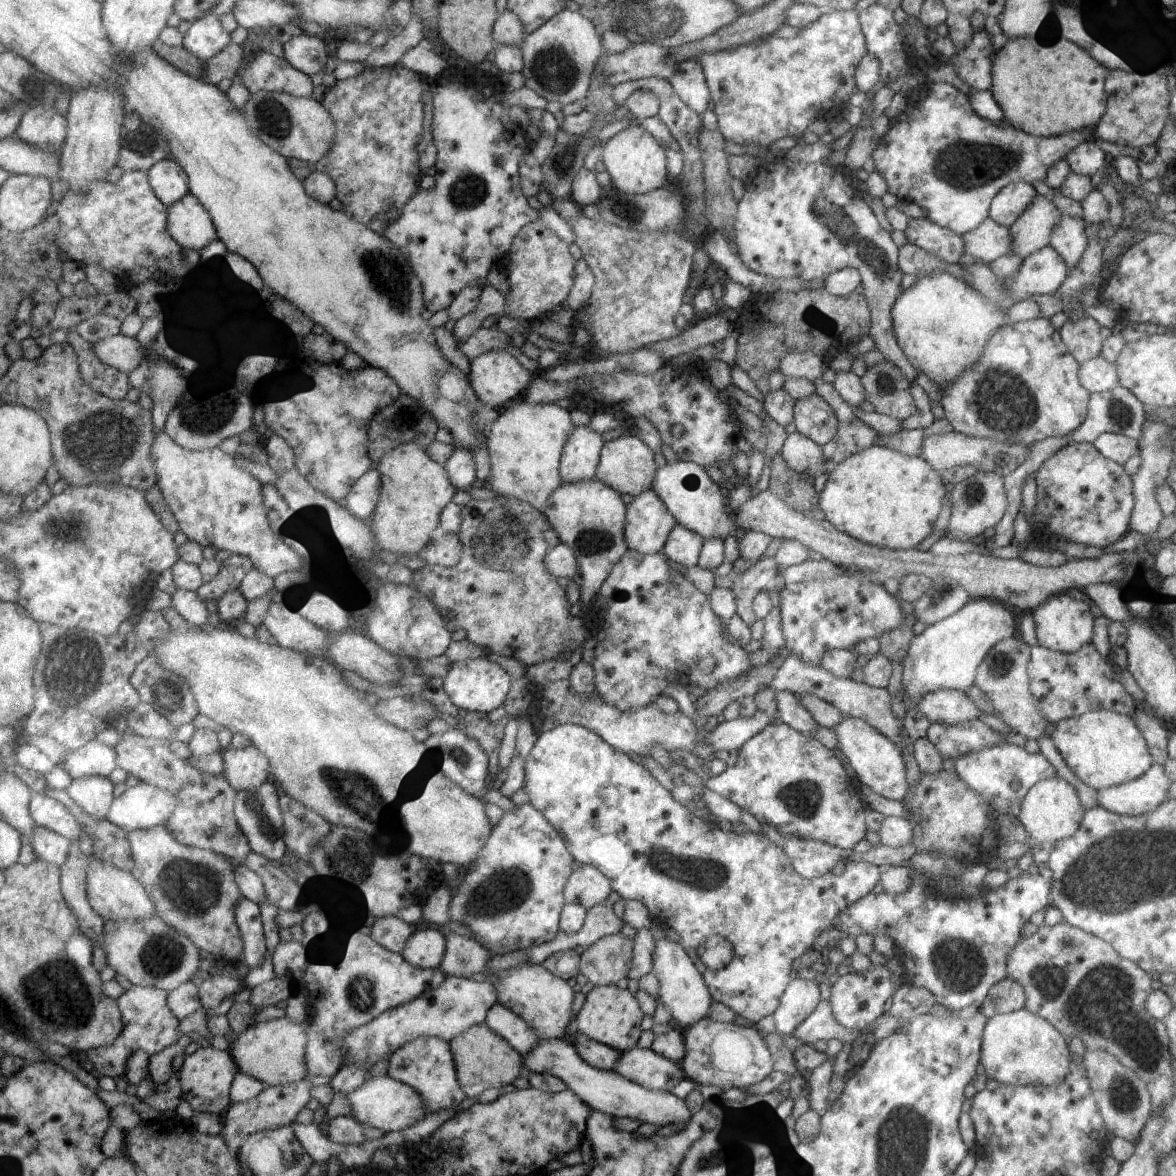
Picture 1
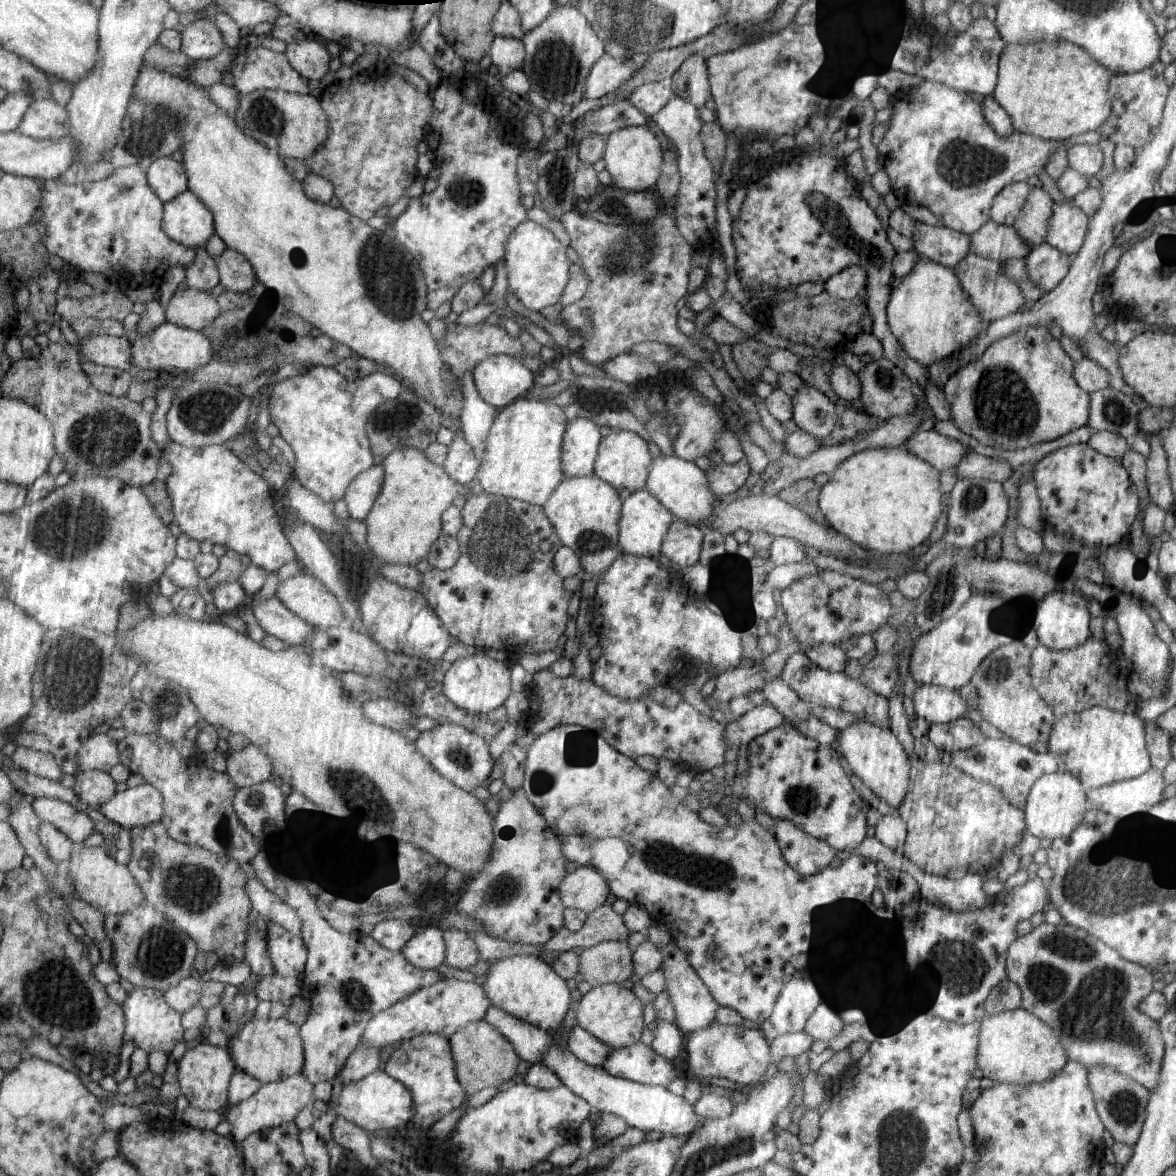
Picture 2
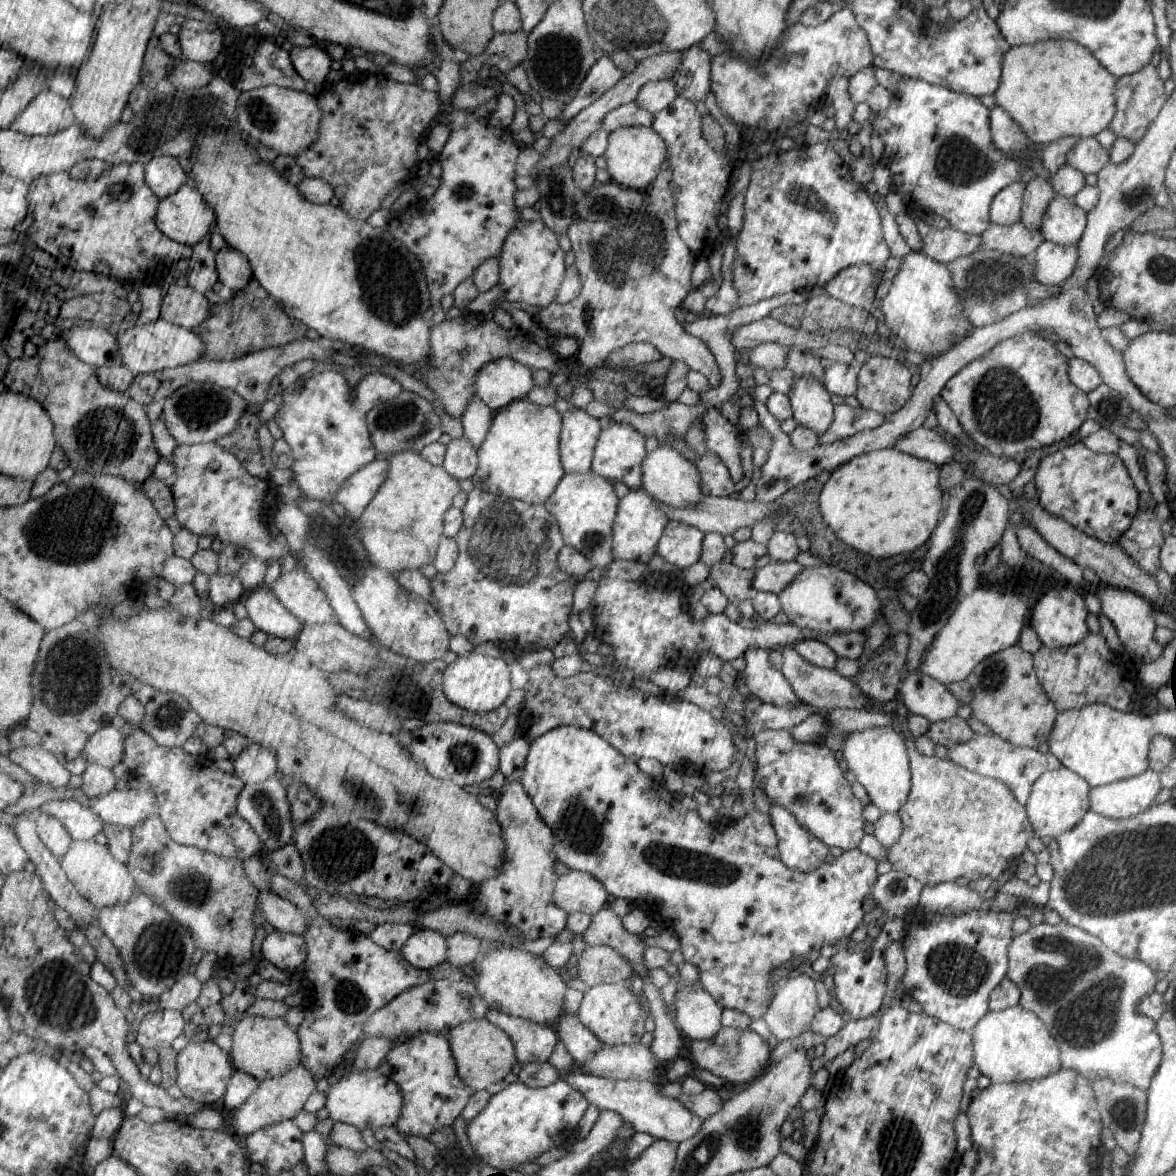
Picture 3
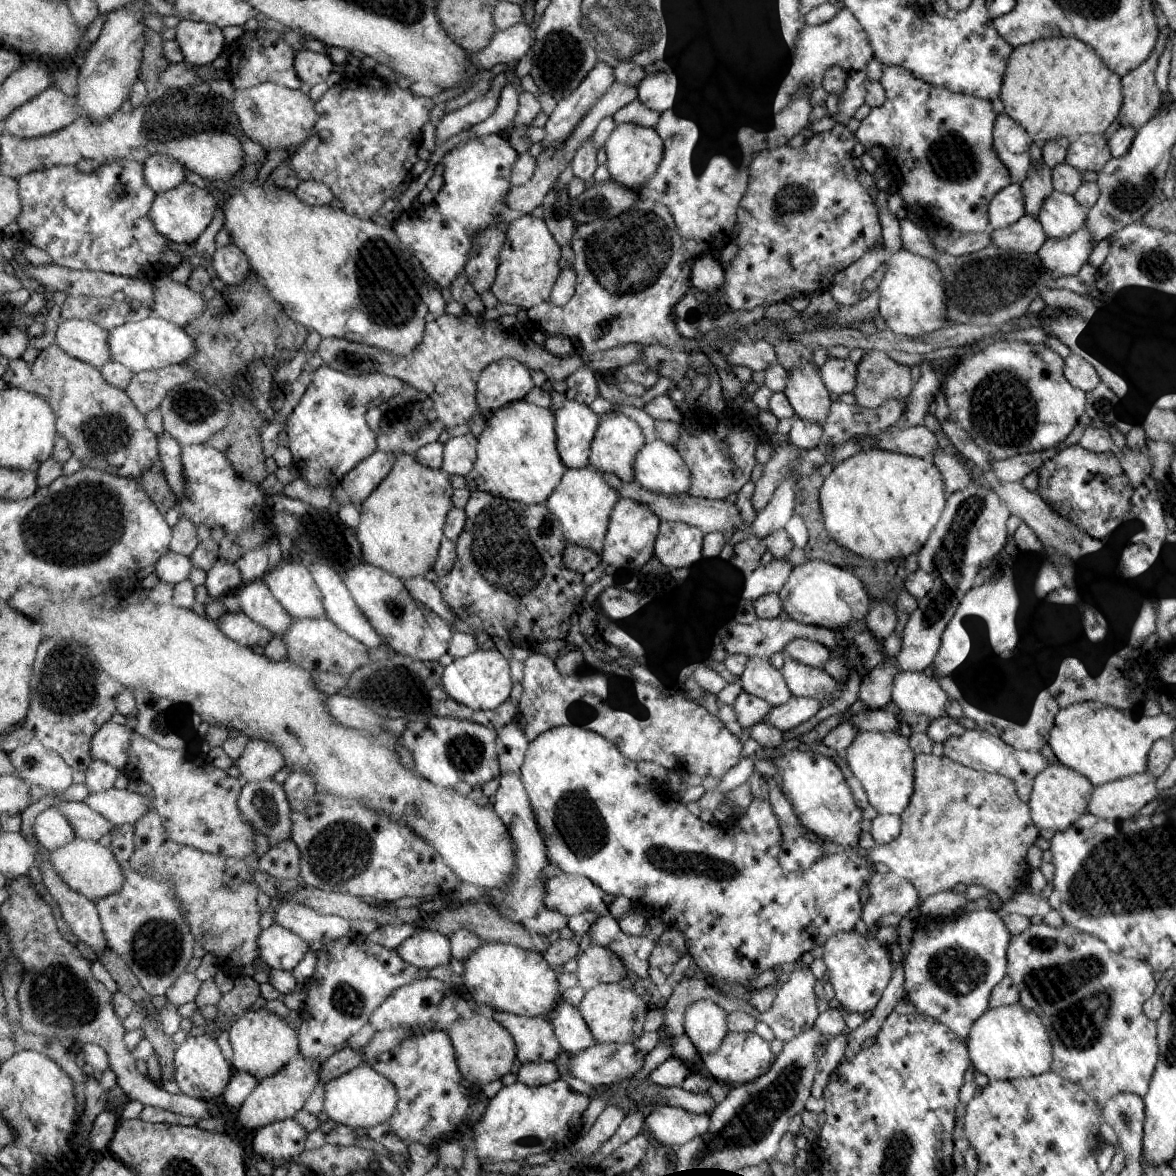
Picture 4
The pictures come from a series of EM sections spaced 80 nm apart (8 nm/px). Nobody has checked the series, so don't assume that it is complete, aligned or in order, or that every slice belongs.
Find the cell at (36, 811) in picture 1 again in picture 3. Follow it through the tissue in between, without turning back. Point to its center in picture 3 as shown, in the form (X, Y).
(83, 824)

